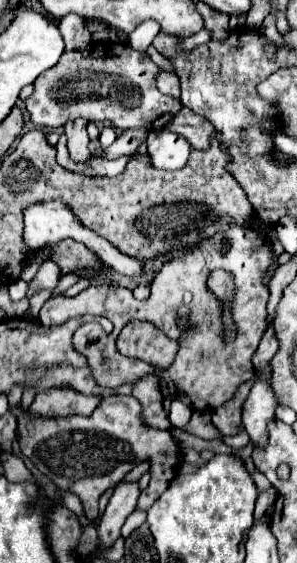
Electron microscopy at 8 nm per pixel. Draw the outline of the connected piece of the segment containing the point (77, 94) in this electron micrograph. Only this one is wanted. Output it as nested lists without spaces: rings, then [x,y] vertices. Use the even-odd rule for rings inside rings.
[[[89,42],[83,50],[65,52],[51,70],[39,74],[33,94],[25,100],[25,108],[33,124],[47,128],[59,128],[69,120],[85,118],[89,122],[109,122],[117,130],[147,130],[161,116],[173,116],[181,110],[179,98],[159,92],[159,72],[163,70],[145,52],[137,52],[129,44]]]

